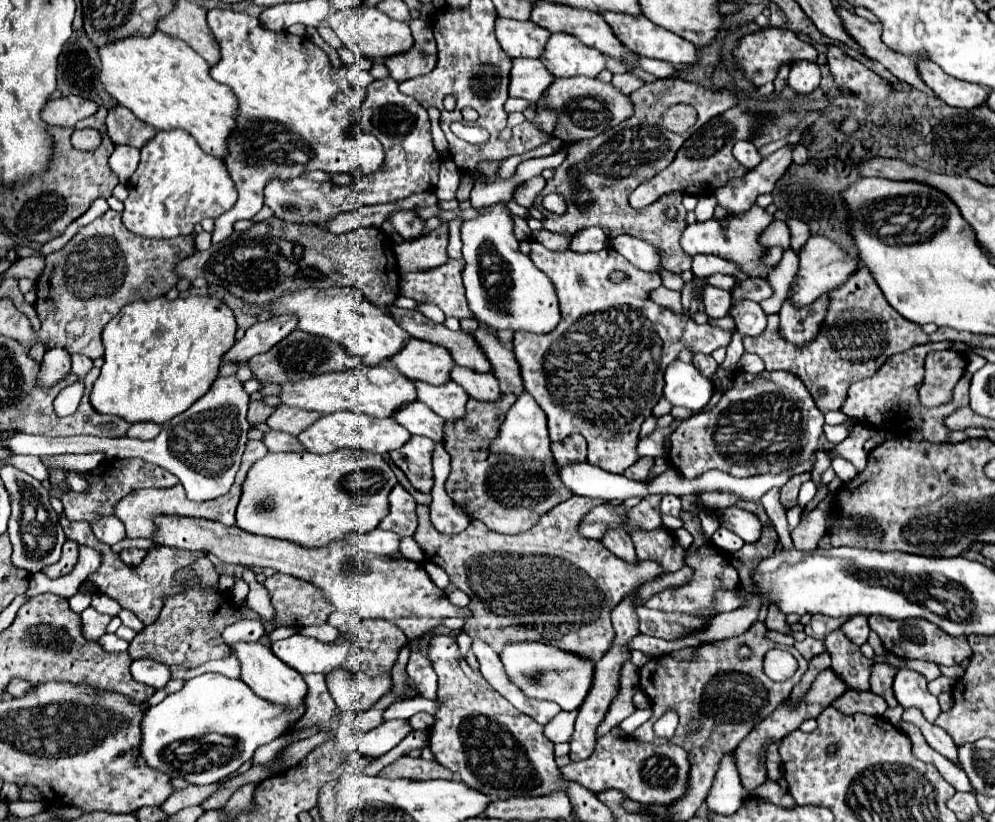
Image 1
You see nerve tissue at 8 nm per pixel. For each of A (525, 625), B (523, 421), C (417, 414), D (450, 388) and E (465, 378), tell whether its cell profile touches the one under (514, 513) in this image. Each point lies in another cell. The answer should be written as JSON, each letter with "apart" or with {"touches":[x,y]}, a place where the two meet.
{"A":{"touches":[521,531]},"B":{"touches":[510,454]},"C":{"touches":[444,432]},"D":{"touches":[463,415]},"E":{"touches":[486,401]}}

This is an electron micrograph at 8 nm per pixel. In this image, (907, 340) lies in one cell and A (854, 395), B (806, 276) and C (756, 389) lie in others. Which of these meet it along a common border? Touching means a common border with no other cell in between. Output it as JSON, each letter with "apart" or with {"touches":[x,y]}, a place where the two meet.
{"A":{"touches":[880,367]},"B":{"touches":[846,280]},"C":{"touches":[802,383]}}

